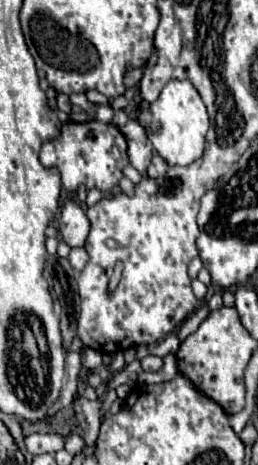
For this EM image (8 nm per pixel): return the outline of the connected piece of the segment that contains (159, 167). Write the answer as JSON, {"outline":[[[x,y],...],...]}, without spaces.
{"outline":[[[154,154],[154,156],[152,156],[152,164],[148,166],[148,176],[150,176],[150,178],[164,176],[164,174],[166,174],[166,170],[168,170],[168,164],[166,164],[166,160],[164,160],[162,156]]]}

